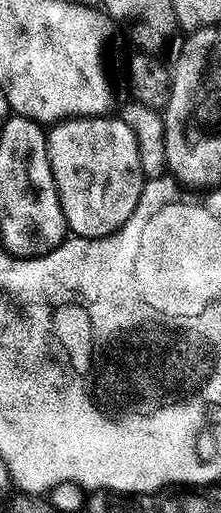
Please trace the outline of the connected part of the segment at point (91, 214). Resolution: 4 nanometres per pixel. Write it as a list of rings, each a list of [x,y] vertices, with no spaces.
[[[112,114],[61,120],[47,129],[48,157],[71,235],[97,240],[116,232],[134,214],[146,177],[134,130]]]

